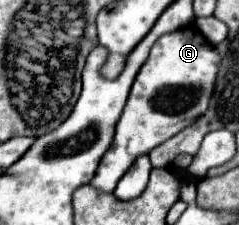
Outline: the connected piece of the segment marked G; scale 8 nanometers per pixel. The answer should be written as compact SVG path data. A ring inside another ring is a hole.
M188 24L176 32L164 34L152 46L148 60L132 84L128 102L116 124L114 142L104 154L90 186L98 188L100 192L112 192L122 174L138 156L148 154L154 146L196 122L208 110L220 62L220 52L202 36L196 24Z

